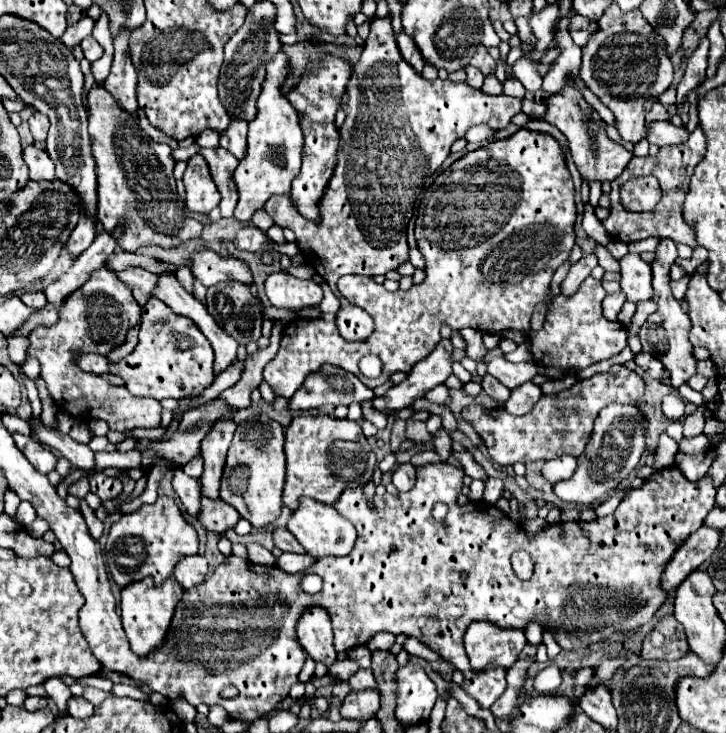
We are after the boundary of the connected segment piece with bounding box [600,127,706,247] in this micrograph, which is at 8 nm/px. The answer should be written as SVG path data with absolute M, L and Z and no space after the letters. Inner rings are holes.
M696 127L696 131L690 133L690 139L684 145L672 145L672 147L660 147L660 153L656 157L646 157L646 165L642 165L642 169L646 167L646 175L656 175L662 177L662 199L660 203L654 207L654 211L648 213L628 213L622 205L620 205L620 197L618 197L618 189L624 181L628 181L632 177L630 169L624 169L624 173L612 181L612 191L610 191L610 215L600 221L602 227L606 229L606 233L612 239L624 241L624 243L634 243L640 239L648 239L648 237L670 237L674 243L686 243L690 247L696 247L696 241L692 241L692 229L686 225L684 217L682 217L682 205L684 199L688 195L688 187L690 187L690 177L694 173L694 167L700 163L700 159L706 153L706 141L704 141L704 133L700 127ZM658 161L662 163L660 171L658 171ZM650 165L654 165L650 169Z

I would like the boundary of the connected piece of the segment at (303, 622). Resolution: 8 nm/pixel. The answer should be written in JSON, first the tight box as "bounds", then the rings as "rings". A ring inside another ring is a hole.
{"bounds":[296,607,336,667],"rings":[[[308,607],[298,623],[296,633],[300,645],[314,659],[330,667],[336,661],[336,651],[332,647],[332,623],[328,611],[322,607]]]}

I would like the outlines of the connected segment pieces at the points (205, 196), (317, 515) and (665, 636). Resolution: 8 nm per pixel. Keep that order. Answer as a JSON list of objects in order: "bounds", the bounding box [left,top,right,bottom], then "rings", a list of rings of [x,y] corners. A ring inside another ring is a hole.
[{"bounds":[184,155,220,213],"rings":[[[192,155],[188,159],[188,167],[184,173],[186,187],[186,207],[198,213],[210,213],[220,203],[220,193],[208,173],[208,165],[204,157]]]},{"bounds":[286,497,356,559],"rings":[[[308,497],[300,499],[300,507],[292,511],[286,527],[316,559],[324,555],[348,555],[356,543],[356,529],[348,519],[340,517],[332,505],[320,505],[318,501],[312,501]]]},{"bounds":[642,613,688,661],"rings":[[[670,613],[664,615],[642,641],[644,659],[674,661],[676,657],[682,657],[686,651],[688,651],[688,641],[684,627]]]}]

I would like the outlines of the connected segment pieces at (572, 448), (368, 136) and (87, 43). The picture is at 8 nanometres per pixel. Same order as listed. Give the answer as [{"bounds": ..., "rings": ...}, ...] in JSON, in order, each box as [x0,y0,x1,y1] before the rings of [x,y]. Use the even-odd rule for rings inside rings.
[{"bounds":[462,365,644,465],"rings":[[[612,365],[608,373],[596,373],[590,379],[582,379],[558,395],[542,395],[534,409],[522,417],[514,417],[504,409],[500,409],[498,415],[490,415],[484,413],[478,405],[464,407],[462,417],[468,419],[478,431],[478,435],[486,441],[486,449],[494,463],[514,465],[516,461],[520,463],[536,459],[546,461],[564,453],[578,457],[590,439],[592,425],[600,409],[604,409],[610,403],[634,405],[640,409],[642,397],[644,379],[638,373],[626,369],[624,365]]]},{"bounds":[264,15,522,293],"rings":[[[392,15],[388,17],[372,17],[370,19],[370,35],[364,43],[364,51],[360,61],[352,71],[356,87],[350,87],[342,97],[342,109],[346,113],[346,121],[340,127],[340,147],[338,147],[338,163],[334,175],[330,177],[320,201],[318,211],[320,217],[316,221],[302,217],[302,213],[292,203],[290,193],[272,195],[264,209],[274,219],[276,225],[288,227],[296,233],[296,245],[310,269],[314,269],[336,293],[336,281],[342,275],[384,275],[390,269],[396,269],[400,263],[408,259],[408,243],[406,243],[406,225],[412,217],[414,199],[422,189],[426,177],[430,177],[450,155],[450,147],[456,139],[464,137],[466,131],[474,125],[488,125],[494,131],[506,129],[512,123],[512,117],[522,111],[520,97],[488,95],[482,89],[470,87],[466,81],[450,81],[446,79],[424,79],[412,65],[408,65],[396,45],[396,35],[392,31]],[[368,77],[368,87],[362,85],[362,79]],[[358,175],[364,175],[360,181]]]},{"bounds":[80,37,104,61],"rings":[[[86,37],[86,39],[80,43],[80,47],[82,47],[82,53],[84,53],[84,57],[86,57],[88,61],[96,61],[96,59],[100,59],[102,53],[104,53],[104,49],[100,47],[100,43],[98,43],[94,37]]]}]

